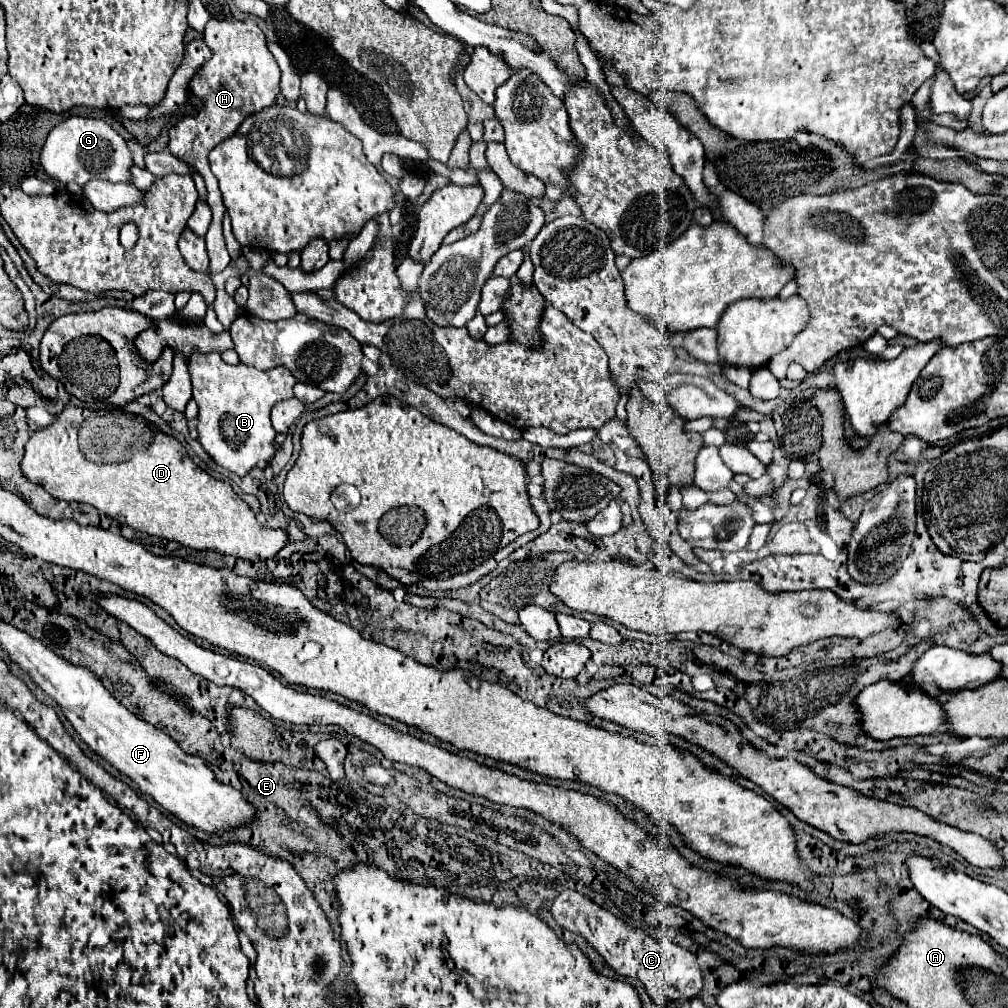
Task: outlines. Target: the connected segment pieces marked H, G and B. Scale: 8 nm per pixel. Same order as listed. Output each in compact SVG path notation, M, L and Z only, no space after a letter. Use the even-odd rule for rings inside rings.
M210 20L204 30L204 42L212 50L212 58L200 66L200 70L190 80L190 90L194 96L204 100L204 108L198 116L180 118L170 128L170 152L192 164L206 182L208 204L212 208L212 224L206 234L206 246L210 256L210 272L220 272L228 266L230 254L222 236L222 216L226 212L222 204L222 194L218 190L216 176L208 166L208 152L218 146L222 140L230 138L242 120L254 112L276 102L280 92L280 68L266 46L264 32L256 26L254 20Z
M70 116L56 124L40 152L40 164L48 176L60 180L62 184L76 182L78 186L86 186L92 180L108 180L108 182L132 182L130 168L132 152L126 140L104 120L100 118L84 118L84 116Z
M194 352L188 362L192 376L192 394L200 408L198 412L198 440L212 460L244 476L252 466L266 466L274 456L274 436L276 430L270 424L270 410L276 402L294 396L292 388L296 378L286 366L276 366L270 370L250 368L246 364L224 364L218 352Z

